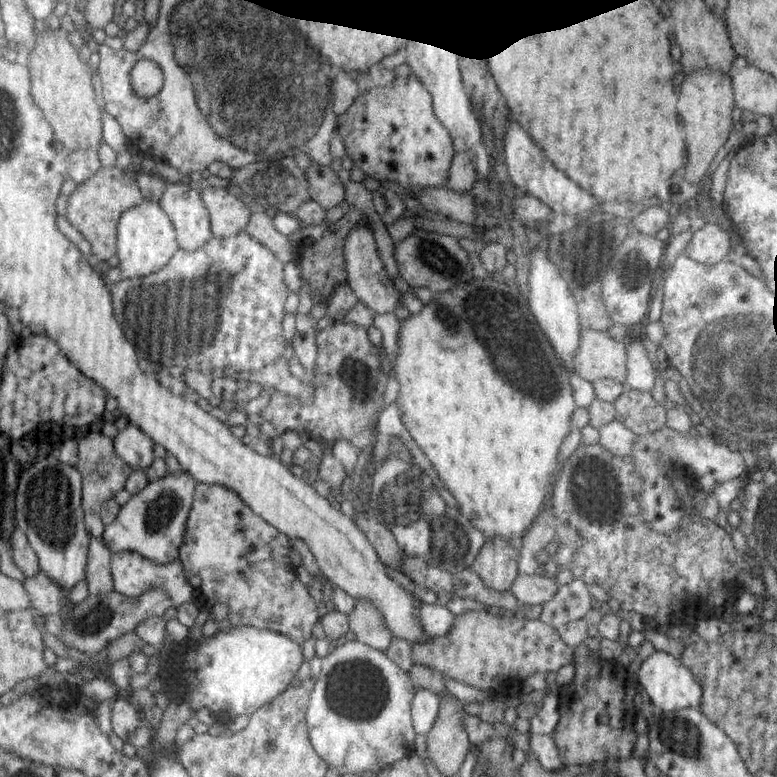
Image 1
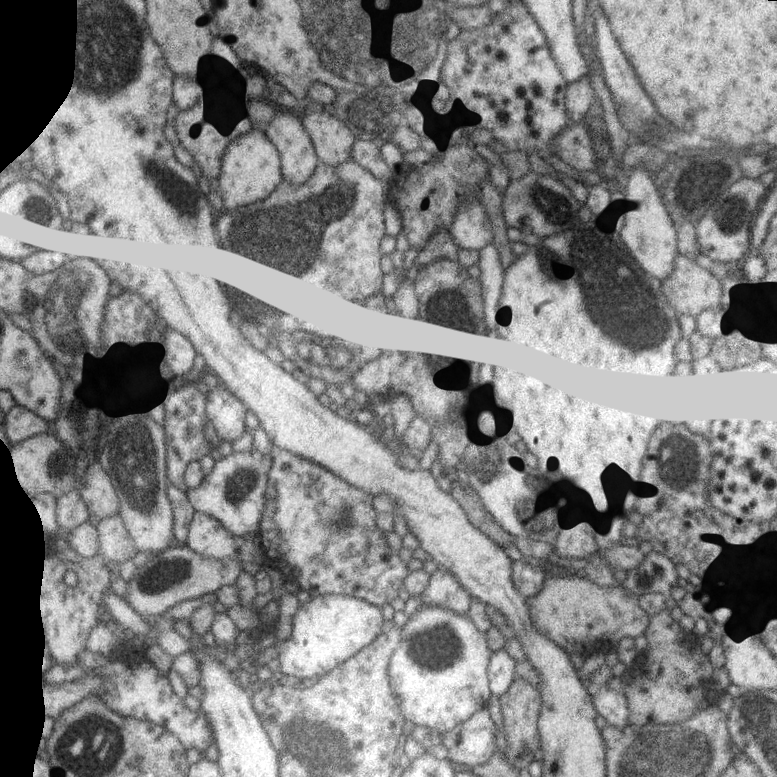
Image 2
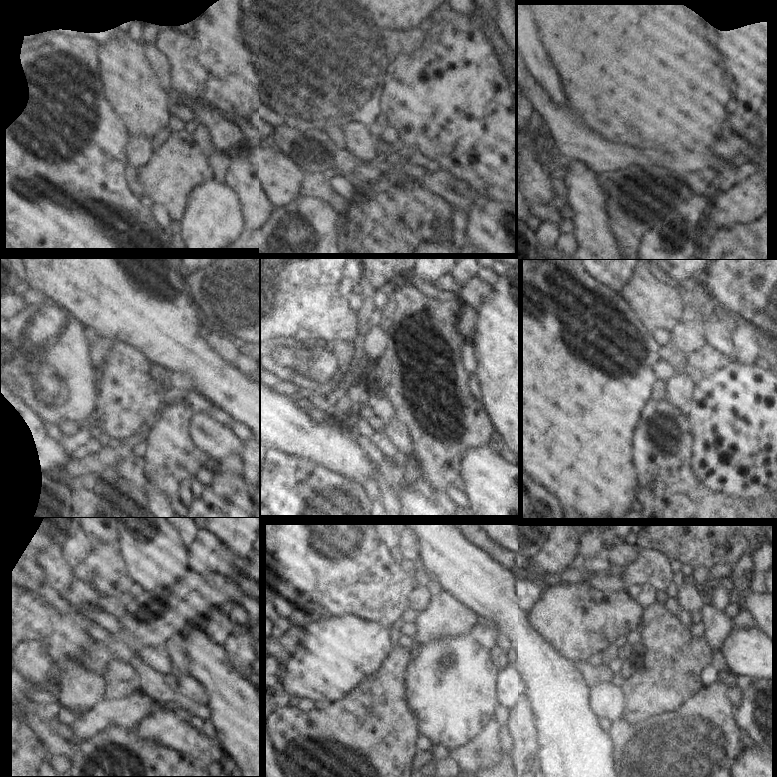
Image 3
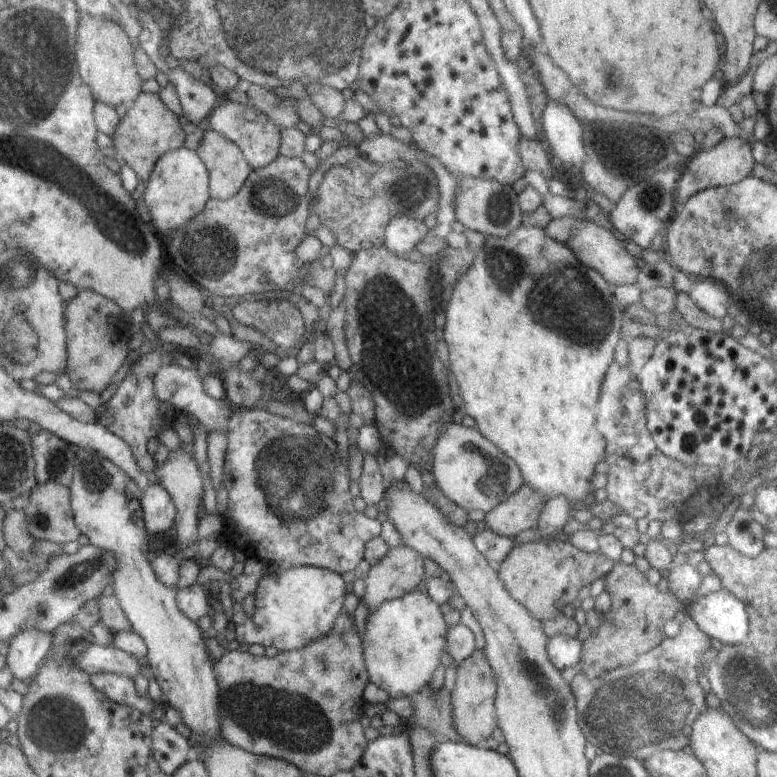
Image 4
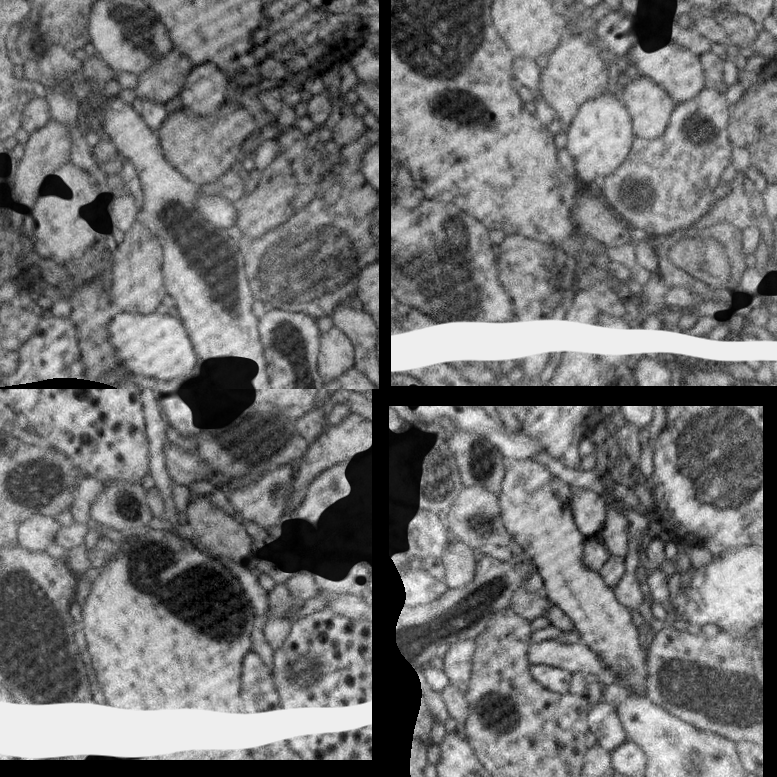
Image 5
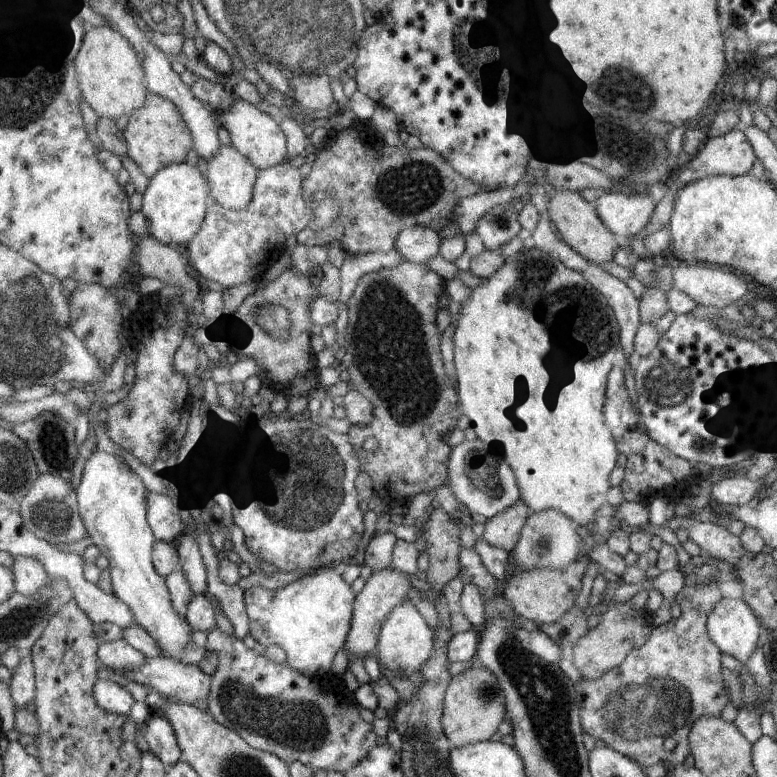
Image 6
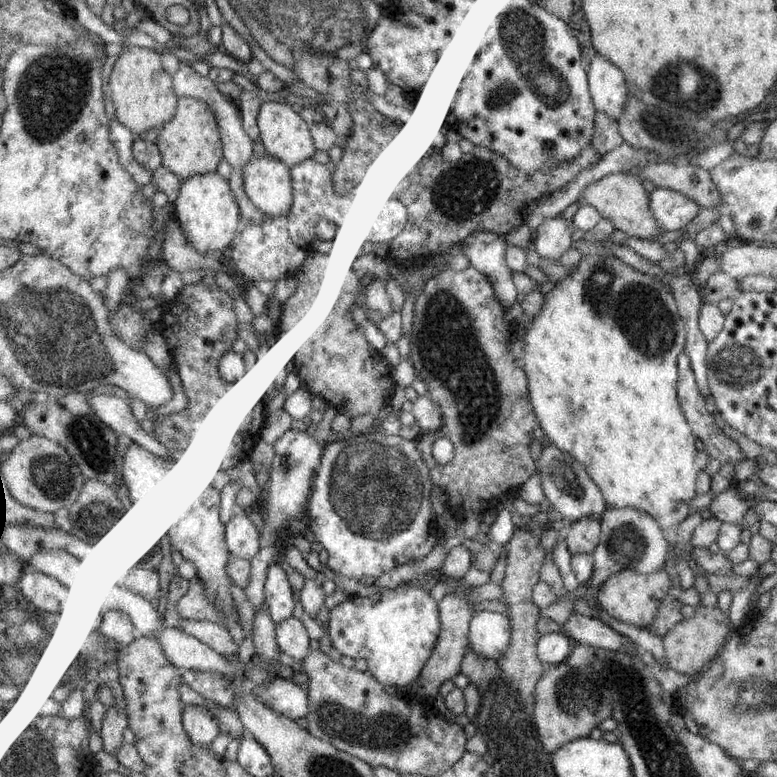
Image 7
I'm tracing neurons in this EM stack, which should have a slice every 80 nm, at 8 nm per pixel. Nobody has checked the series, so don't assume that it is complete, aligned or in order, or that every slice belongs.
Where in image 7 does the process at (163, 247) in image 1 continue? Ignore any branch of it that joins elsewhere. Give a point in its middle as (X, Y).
(208, 210)

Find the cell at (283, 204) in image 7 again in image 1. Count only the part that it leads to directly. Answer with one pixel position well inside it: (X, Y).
(186, 207)

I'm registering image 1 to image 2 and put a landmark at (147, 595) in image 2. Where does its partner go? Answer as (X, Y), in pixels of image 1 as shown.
(69, 641)

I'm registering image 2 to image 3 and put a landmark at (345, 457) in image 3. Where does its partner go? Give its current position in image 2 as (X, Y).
(358, 457)

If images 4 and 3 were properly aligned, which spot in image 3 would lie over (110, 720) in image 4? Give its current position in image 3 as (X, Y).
(165, 769)

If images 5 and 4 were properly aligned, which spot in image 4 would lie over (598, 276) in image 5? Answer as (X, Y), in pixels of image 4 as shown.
(166, 332)

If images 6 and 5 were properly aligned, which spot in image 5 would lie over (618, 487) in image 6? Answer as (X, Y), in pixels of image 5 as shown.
(271, 44)

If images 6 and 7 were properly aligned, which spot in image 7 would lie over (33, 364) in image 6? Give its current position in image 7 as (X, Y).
(68, 368)

